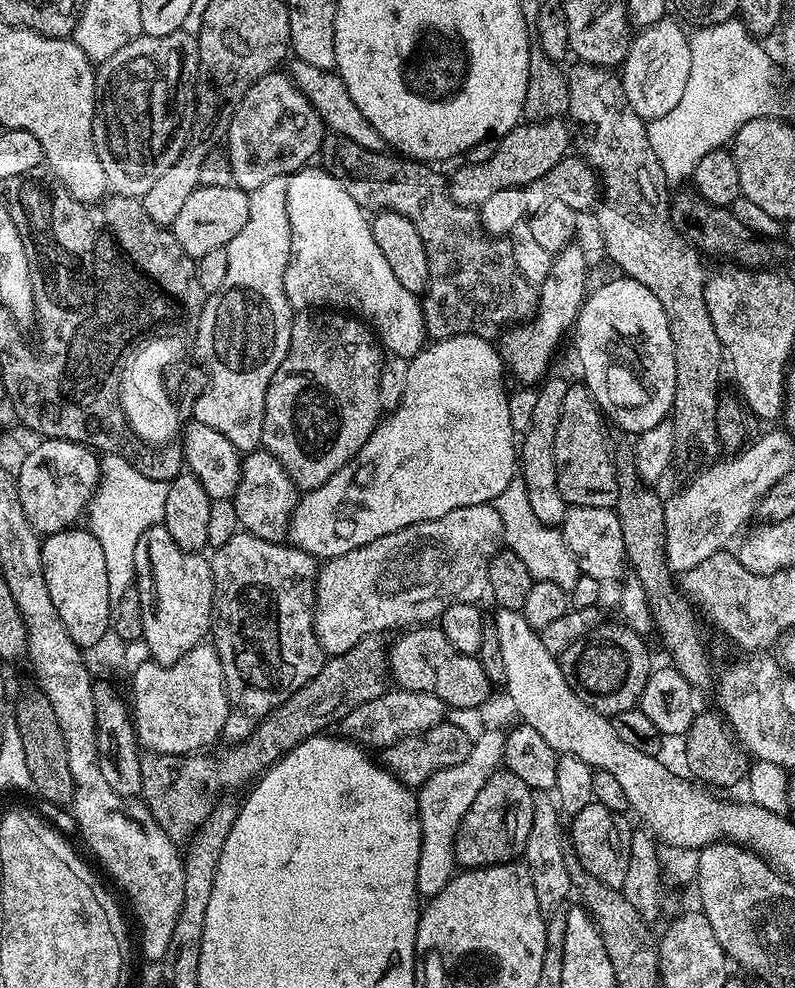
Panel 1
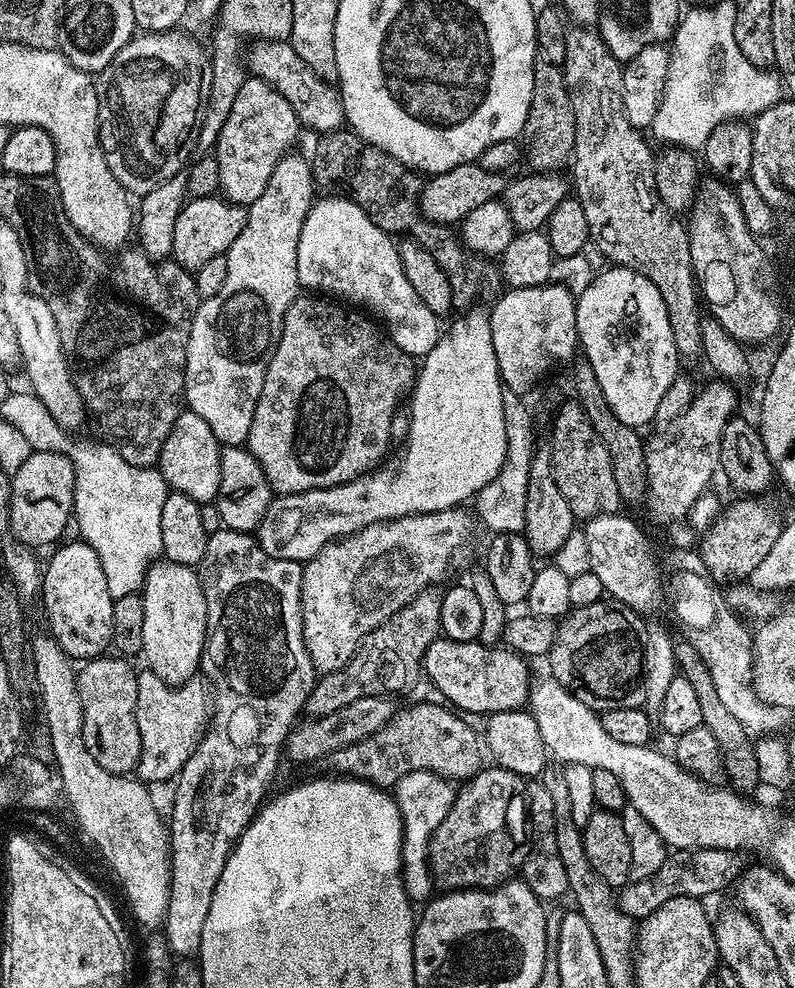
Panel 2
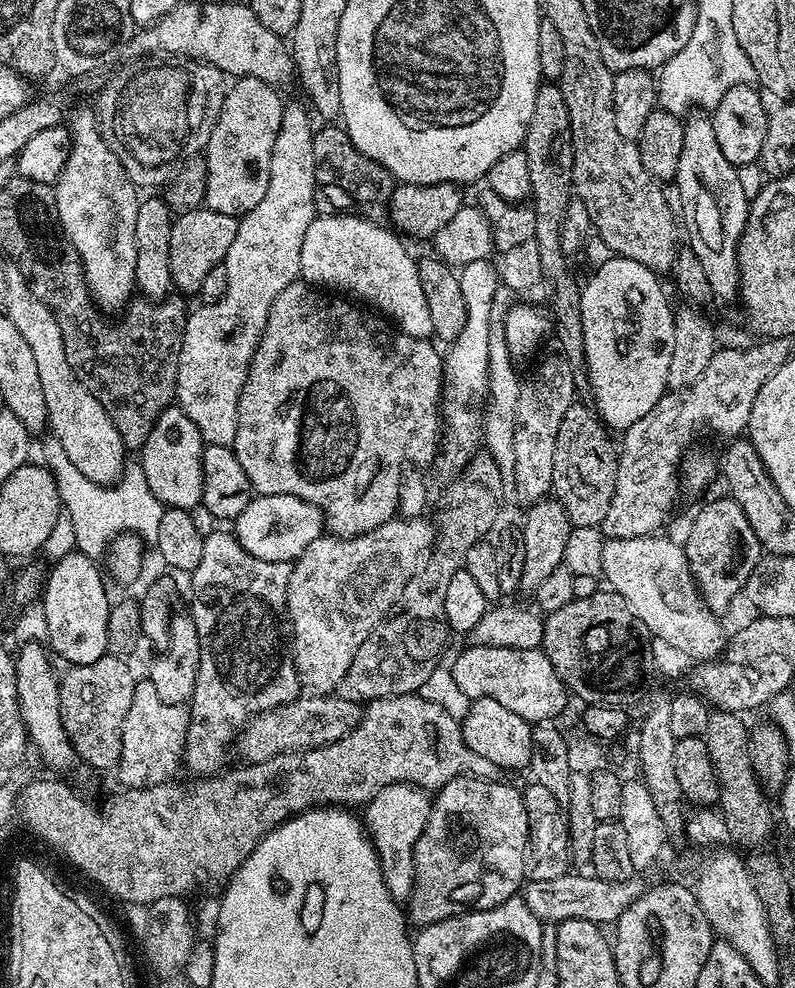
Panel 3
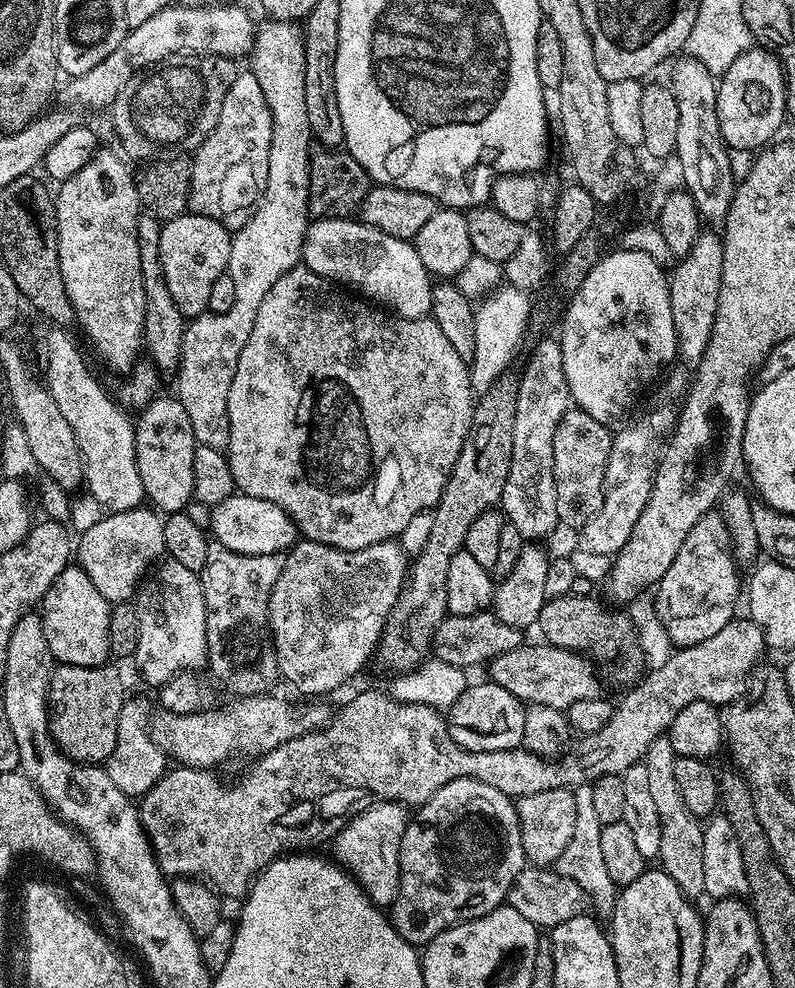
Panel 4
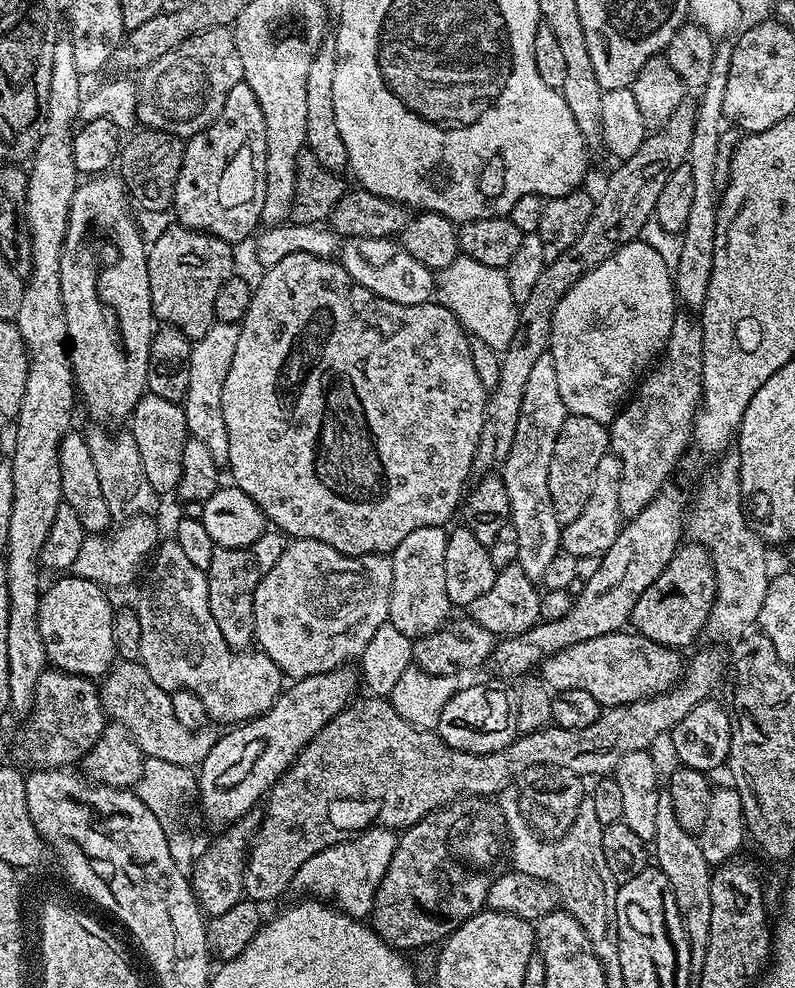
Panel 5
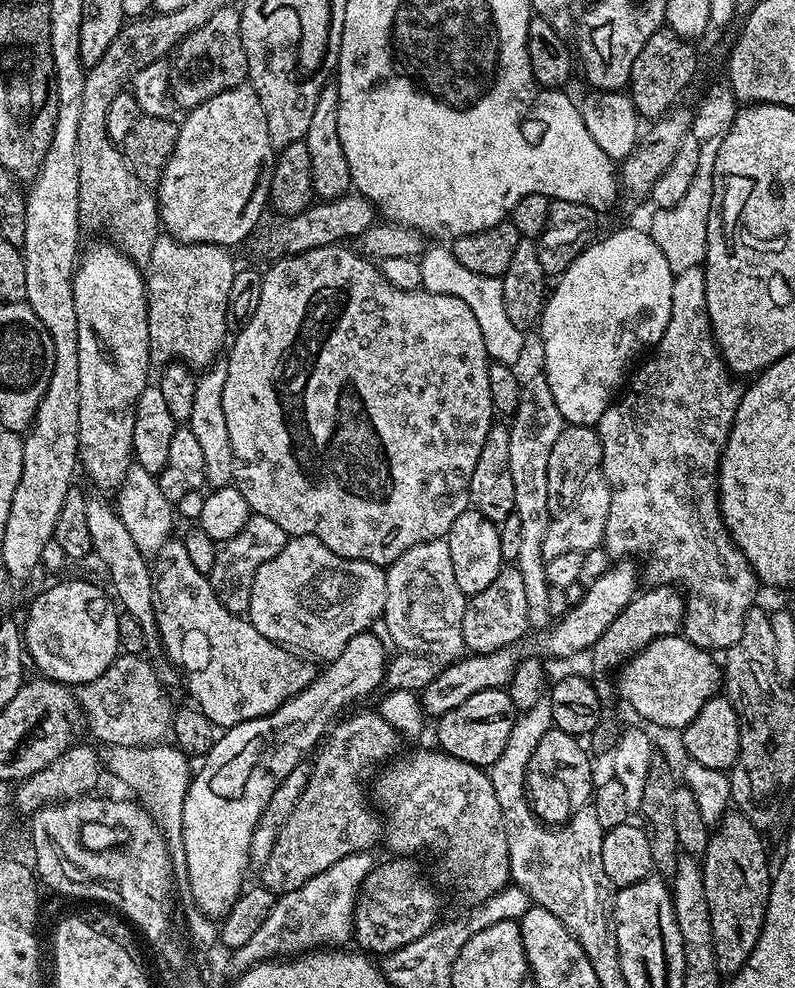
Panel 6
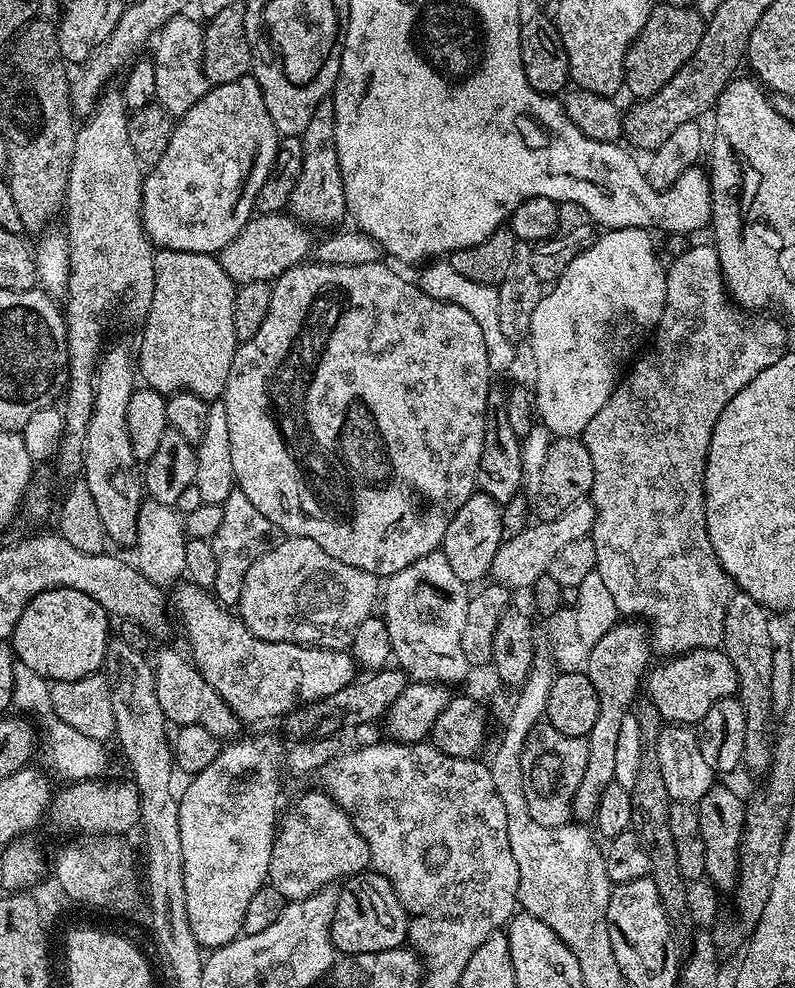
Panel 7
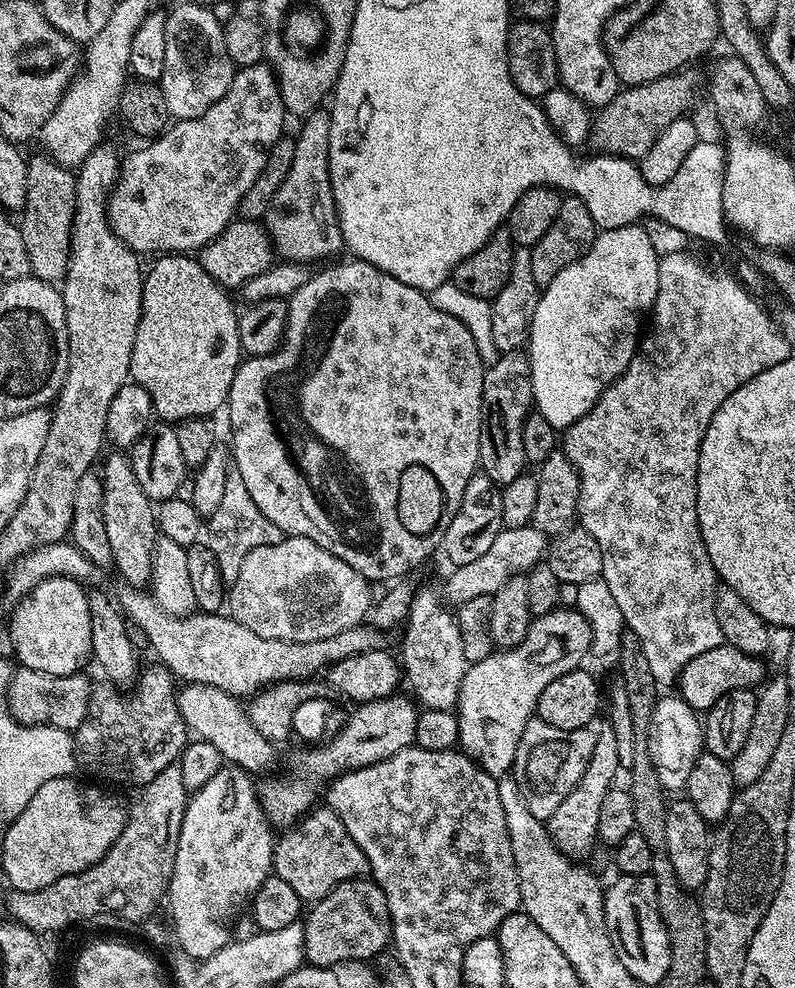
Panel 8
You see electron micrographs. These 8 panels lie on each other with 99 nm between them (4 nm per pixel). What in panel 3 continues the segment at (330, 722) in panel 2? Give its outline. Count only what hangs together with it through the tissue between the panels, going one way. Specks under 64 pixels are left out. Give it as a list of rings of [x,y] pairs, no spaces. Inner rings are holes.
[[[304,694],[286,706],[255,716],[241,731],[234,748],[240,751],[241,761],[261,764],[278,754],[305,752],[338,742],[358,726],[361,715],[361,705],[339,694]]]

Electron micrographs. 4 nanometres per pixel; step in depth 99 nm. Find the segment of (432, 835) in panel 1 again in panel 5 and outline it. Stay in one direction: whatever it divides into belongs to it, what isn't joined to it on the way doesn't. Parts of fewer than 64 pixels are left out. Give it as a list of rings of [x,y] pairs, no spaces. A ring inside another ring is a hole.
[[[373,826],[359,836],[330,846],[307,862],[294,874],[292,888],[312,898],[330,898],[331,903],[355,920],[371,917],[374,898],[396,849],[397,833],[390,828]]]

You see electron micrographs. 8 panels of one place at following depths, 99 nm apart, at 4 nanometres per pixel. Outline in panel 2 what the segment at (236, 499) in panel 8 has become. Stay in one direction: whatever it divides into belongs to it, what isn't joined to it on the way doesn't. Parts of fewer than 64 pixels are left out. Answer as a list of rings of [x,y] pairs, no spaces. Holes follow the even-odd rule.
[[[221,527],[220,531],[213,532],[209,535],[206,542],[206,554],[202,558],[202,562],[198,566],[200,573],[200,585],[202,586],[202,594],[206,594],[206,622],[208,623],[208,641],[204,643],[204,656],[200,659],[200,667],[203,675],[206,677],[207,683],[210,685],[211,691],[214,693],[214,711],[210,716],[210,723],[201,738],[196,749],[190,754],[190,758],[182,766],[180,775],[175,777],[174,785],[176,784],[176,793],[172,796],[172,820],[170,816],[170,851],[172,853],[172,881],[170,882],[170,902],[168,903],[168,913],[164,916],[164,923],[162,925],[162,935],[164,940],[168,943],[168,950],[176,958],[192,958],[199,953],[200,943],[202,942],[202,926],[206,922],[206,914],[210,914],[210,902],[214,899],[214,886],[218,886],[218,878],[222,878],[222,866],[226,866],[226,858],[232,852],[232,848],[236,845],[241,834],[248,829],[248,823],[255,818],[257,812],[260,811],[262,805],[265,803],[266,797],[269,795],[268,787],[272,784],[272,779],[276,776],[276,771],[280,768],[280,756],[282,760],[282,749],[285,747],[290,729],[297,723],[298,717],[304,712],[304,704],[308,700],[309,694],[312,692],[313,686],[316,685],[318,673],[314,662],[310,658],[310,654],[304,645],[304,635],[302,634],[302,574],[304,573],[304,564],[298,560],[287,560],[286,558],[274,558],[270,554],[266,554],[266,550],[262,550],[262,546],[256,540],[255,535],[247,532],[235,532],[226,527]]]

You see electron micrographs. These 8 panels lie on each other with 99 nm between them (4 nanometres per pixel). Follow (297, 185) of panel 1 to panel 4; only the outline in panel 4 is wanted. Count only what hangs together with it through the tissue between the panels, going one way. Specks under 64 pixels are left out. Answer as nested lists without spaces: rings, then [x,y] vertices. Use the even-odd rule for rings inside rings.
[[[341,218],[338,220],[313,219],[304,236],[302,253],[303,267],[314,270],[322,278],[331,280],[340,286],[355,290],[361,297],[391,310],[395,315],[407,320],[417,320],[428,316],[432,311],[432,286],[434,277],[422,266],[422,258],[418,258],[415,243],[398,238],[390,238],[390,234],[382,234],[382,230],[370,227],[356,218]]]

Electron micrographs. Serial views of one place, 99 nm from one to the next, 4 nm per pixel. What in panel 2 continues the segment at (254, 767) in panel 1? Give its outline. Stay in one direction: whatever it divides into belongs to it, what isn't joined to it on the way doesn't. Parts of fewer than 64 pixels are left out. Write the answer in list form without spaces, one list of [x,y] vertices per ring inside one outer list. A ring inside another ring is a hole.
[[[436,590],[421,592],[405,608],[398,610],[389,620],[382,622],[370,634],[366,634],[366,638],[360,644],[360,649],[353,654],[350,662],[346,662],[346,666],[342,666],[337,672],[323,673],[317,679],[316,685],[313,686],[312,692],[304,704],[304,712],[309,717],[334,714],[334,710],[342,710],[342,706],[346,706],[350,702],[358,702],[358,698],[391,697],[392,692],[400,692],[403,688],[410,687],[416,679],[421,679],[426,650],[430,646],[430,642],[434,642],[441,635],[440,597],[441,593]]]

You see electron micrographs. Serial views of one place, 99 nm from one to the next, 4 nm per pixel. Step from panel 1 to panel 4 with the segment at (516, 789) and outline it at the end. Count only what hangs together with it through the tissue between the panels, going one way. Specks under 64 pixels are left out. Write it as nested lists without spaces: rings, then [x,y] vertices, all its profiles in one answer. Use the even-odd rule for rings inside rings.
[[[474,778],[446,782],[442,790],[415,809],[414,818],[409,819],[402,834],[400,893],[390,909],[391,922],[406,942],[413,946],[428,944],[442,934],[442,930],[482,914],[490,914],[490,910],[501,907],[507,901],[512,883],[525,866],[516,800]]]

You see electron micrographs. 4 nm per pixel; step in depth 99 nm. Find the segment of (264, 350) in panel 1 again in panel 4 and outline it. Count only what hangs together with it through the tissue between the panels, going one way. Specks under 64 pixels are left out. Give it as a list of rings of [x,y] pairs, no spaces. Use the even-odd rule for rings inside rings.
[[[291,20],[263,21],[265,24],[255,29],[250,53],[250,70],[266,94],[266,106],[270,106],[272,115],[272,137],[270,138],[270,162],[266,174],[266,186],[260,196],[260,203],[252,210],[252,216],[240,228],[232,232],[232,245],[228,259],[227,275],[234,278],[234,306],[226,314],[205,312],[193,319],[185,327],[180,367],[174,373],[176,399],[186,406],[190,426],[194,426],[194,438],[197,444],[211,448],[227,449],[230,442],[230,418],[226,410],[226,398],[230,398],[230,382],[234,382],[234,370],[242,354],[242,346],[254,330],[254,318],[258,318],[258,306],[262,298],[282,278],[284,272],[301,263],[304,250],[304,236],[308,233],[310,217],[308,215],[308,191],[310,190],[310,150],[313,145],[310,117],[306,115],[306,50],[304,33],[299,23]]]

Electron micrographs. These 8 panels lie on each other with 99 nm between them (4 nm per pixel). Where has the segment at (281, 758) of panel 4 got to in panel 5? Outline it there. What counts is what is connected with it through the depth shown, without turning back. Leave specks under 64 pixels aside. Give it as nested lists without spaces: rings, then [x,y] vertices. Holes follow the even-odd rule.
[[[700,652],[697,654],[696,657],[693,658],[691,661],[690,659],[687,661],[686,667],[684,669],[684,674],[683,676],[680,677],[680,683],[676,685],[676,687],[672,688],[668,692],[663,692],[662,694],[658,694],[657,696],[652,696],[648,700],[639,700],[638,702],[634,702],[633,704],[617,704],[615,708],[604,708],[603,711],[600,713],[600,717],[598,718],[598,722],[594,722],[590,726],[586,726],[582,730],[570,730],[569,728],[557,728],[555,726],[549,726],[546,728],[541,728],[540,731],[538,732],[526,732],[520,735],[517,735],[516,739],[512,741],[512,743],[507,744],[505,748],[502,750],[494,750],[493,752],[463,752],[462,750],[458,750],[457,748],[451,748],[446,741],[442,737],[440,737],[439,734],[437,734],[435,731],[428,731],[426,729],[422,728],[416,728],[414,725],[412,725],[410,722],[406,720],[406,718],[402,718],[399,716],[398,713],[395,712],[395,708],[392,704],[389,703],[387,699],[384,698],[368,698],[370,700],[360,700],[357,699],[355,702],[349,703],[348,707],[343,708],[338,715],[329,723],[327,724],[324,729],[318,733],[318,735],[313,738],[305,748],[298,754],[298,758],[293,762],[292,765],[290,765],[287,770],[284,771],[280,775],[280,780],[277,782],[272,787],[271,792],[268,793],[266,797],[266,805],[268,804],[268,809],[265,810],[265,812],[262,812],[262,819],[260,822],[260,829],[256,831],[254,839],[251,841],[250,844],[250,851],[248,853],[248,865],[244,868],[244,896],[247,897],[247,899],[254,900],[257,902],[265,902],[264,900],[276,900],[279,898],[280,895],[283,894],[284,891],[289,891],[289,889],[292,888],[292,879],[294,878],[294,874],[296,873],[297,870],[300,869],[302,866],[302,862],[307,862],[308,859],[314,858],[314,854],[318,854],[322,850],[326,850],[330,846],[334,846],[335,844],[341,844],[342,842],[346,842],[347,840],[352,839],[353,836],[359,836],[361,832],[366,832],[368,831],[369,828],[373,826],[379,826],[382,828],[390,828],[393,830],[403,830],[405,828],[409,828],[411,824],[416,824],[420,819],[423,818],[423,816],[428,816],[431,814],[431,812],[435,812],[437,808],[443,808],[445,804],[450,804],[453,803],[463,797],[466,796],[482,796],[485,798],[496,798],[499,797],[500,793],[504,792],[507,790],[507,788],[513,787],[517,782],[516,776],[520,776],[523,774],[523,772],[528,772],[531,770],[531,768],[536,768],[539,769],[541,766],[551,766],[554,768],[568,768],[570,769],[571,772],[575,774],[575,776],[579,776],[581,778],[589,778],[588,776],[592,776],[591,778],[600,778],[603,777],[605,774],[611,773],[613,770],[616,769],[618,764],[622,762],[622,758],[625,758],[626,754],[630,754],[631,751],[649,751],[653,746],[651,745],[652,743],[655,742],[656,739],[659,738],[660,735],[663,734],[668,734],[671,733],[671,730],[675,724],[678,722],[682,722],[682,718],[686,718],[686,714],[690,714],[690,710],[694,710],[694,706],[698,706],[698,702],[702,702],[703,700],[709,699],[713,695],[712,692],[715,690],[716,687],[719,686],[720,684],[720,675],[723,674],[725,668],[726,672],[726,660],[724,657],[724,660],[722,657],[719,656],[718,653],[716,652]]]

